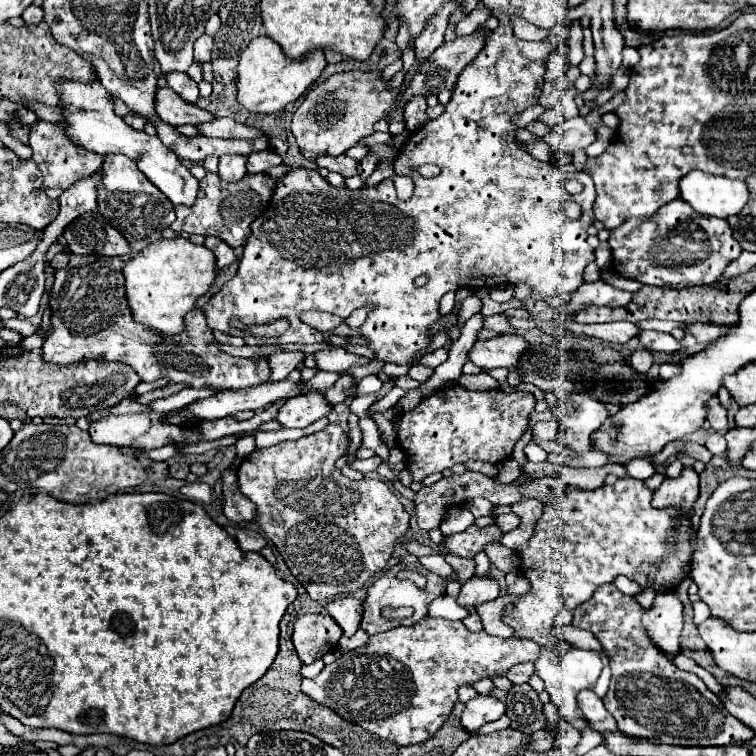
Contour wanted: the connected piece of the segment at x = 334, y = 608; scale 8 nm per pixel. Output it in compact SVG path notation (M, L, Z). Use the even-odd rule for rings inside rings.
M346 597L346 599L334 599L324 607L326 613L330 613L336 623L342 627L346 637L352 637L352 633L356 633L360 629L360 621L362 621L362 603L354 597Z

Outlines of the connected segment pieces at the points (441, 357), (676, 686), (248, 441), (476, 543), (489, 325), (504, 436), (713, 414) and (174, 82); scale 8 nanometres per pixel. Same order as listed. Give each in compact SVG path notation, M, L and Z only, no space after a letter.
M442 347L429 354L424 355L419 360L419 363L431 368L436 368L438 365L446 361L447 358L448 358L448 350Z
M600 585L594 597L590 597L586 603L578 605L574 611L574 627L592 631L594 637L602 643L602 653L610 659L612 669L612 681L610 689L604 697L606 709L614 715L618 729L632 737L652 737L658 741L666 741L668 745L686 745L686 747L706 747L706 745L730 745L736 741L746 741L754 737L754 731L742 725L736 717L726 713L726 707L720 703L720 699L706 689L704 681L700 681L696 675L680 671L672 657L666 657L648 637L646 629L642 629L642 613L644 607L630 595L624 595L616 589L616 585Z
M248 435L239 439L235 447L238 456L242 458L247 457L256 448L254 435Z
M492 523L492 525L486 525L486 527L476 527L476 525L470 525L466 531L462 533L456 533L456 535L448 535L444 539L444 549L446 553L450 555L456 555L456 557L466 557L466 559L472 559L476 553L484 551L484 547L488 543L500 543L504 531Z
M492 315L492 317L486 317L484 321L484 327L486 329L494 329L496 333L510 333L512 331L512 325L510 325L510 317L508 315Z
M454 383L434 391L412 411L402 413L398 419L396 441L406 453L408 471L416 483L432 473L450 469L456 463L488 461L498 465L512 455L516 441L528 427L528 415L534 411L534 407L536 399L532 393L506 393L502 389L470 391Z
M714 397L714 399L710 401L710 411L708 411L706 419L710 421L710 425L712 425L712 429L714 429L714 431L724 433L724 431L728 429L728 423L726 423L726 409L724 409L724 407L720 407L718 397Z
M170 73L170 77L166 77L166 83L182 99L186 99L188 103L196 103L196 99L198 99L198 85L194 83L194 79L188 73Z

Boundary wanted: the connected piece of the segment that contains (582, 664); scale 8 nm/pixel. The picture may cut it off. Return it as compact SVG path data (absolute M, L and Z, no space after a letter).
M572 645L568 655L560 657L560 653L556 649L542 649L542 653L540 653L540 657L538 657L538 661L534 665L536 665L536 675L544 681L546 691L550 693L550 699L558 705L560 717L566 723L578 727L578 719L582 719L582 711L578 709L576 693L580 689L588 689L598 679L600 671L602 671L600 653L592 651L592 649L580 649L580 647Z

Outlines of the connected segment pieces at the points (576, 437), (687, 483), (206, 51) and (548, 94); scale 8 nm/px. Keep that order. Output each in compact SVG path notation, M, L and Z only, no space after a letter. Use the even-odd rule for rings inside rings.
M572 395L554 405L554 417L560 423L558 441L582 455L594 449L592 433L608 421L608 409L590 395Z
M684 469L678 479L664 479L664 483L654 491L652 505L658 509L676 507L690 511L698 499L698 473L694 469Z
M200 35L194 43L194 57L198 63L208 63L210 61L210 53L212 53L212 37L208 35Z
M555 80L552 82L545 82L542 93L538 98L538 104L550 109L560 100L560 97L564 91L567 90L569 82L567 80Z

